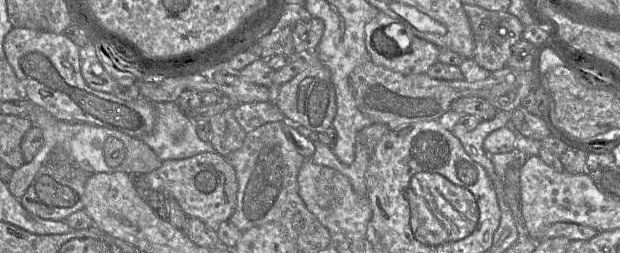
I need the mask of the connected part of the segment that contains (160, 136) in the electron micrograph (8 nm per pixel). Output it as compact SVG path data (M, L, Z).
M177 102L153 104L154 129L140 139L153 150L160 161L185 159L214 151L209 142L198 137L196 124L185 115Z

